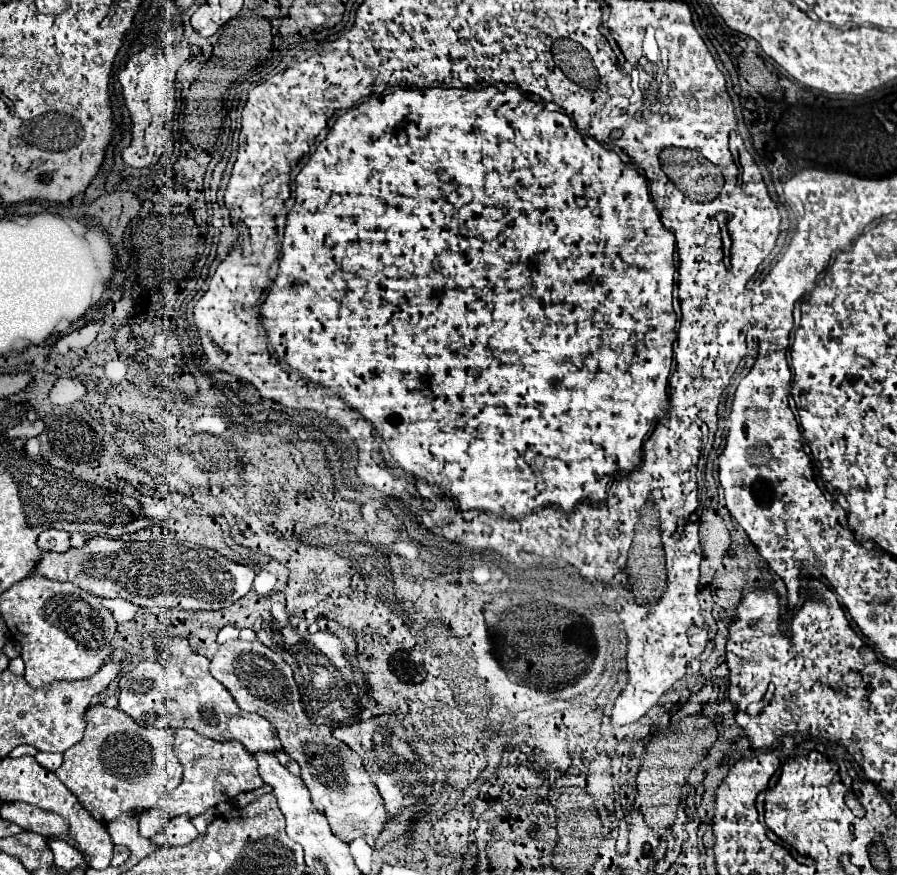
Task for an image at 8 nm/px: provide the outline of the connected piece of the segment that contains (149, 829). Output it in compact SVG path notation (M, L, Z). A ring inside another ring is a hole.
M161 810L143 812L139 818L139 836L143 836L143 838L153 836L155 832L159 832L165 826L165 822L167 822L167 818Z

